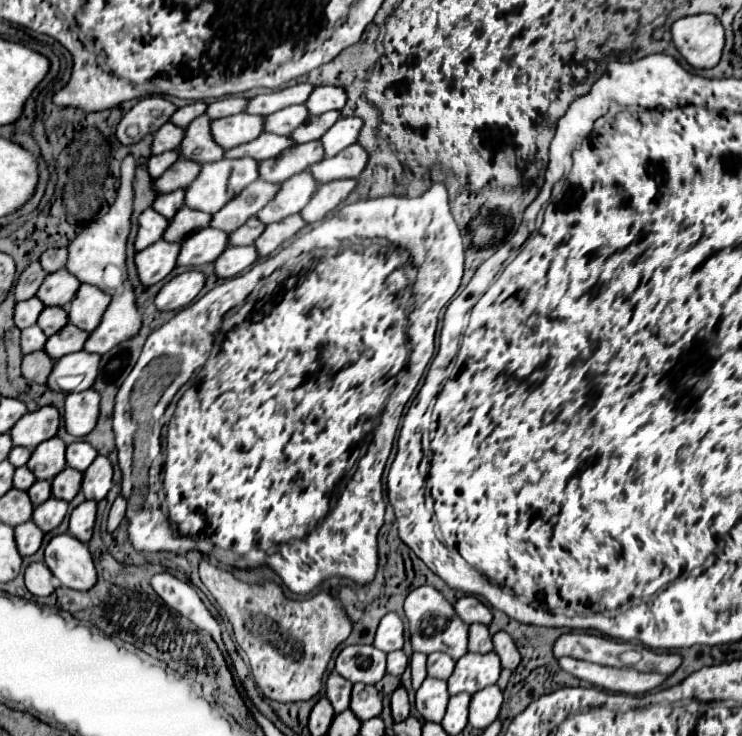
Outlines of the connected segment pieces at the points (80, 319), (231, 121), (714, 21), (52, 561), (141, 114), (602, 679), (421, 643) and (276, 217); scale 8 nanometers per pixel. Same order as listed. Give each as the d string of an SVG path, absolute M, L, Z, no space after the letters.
M81 284L75 298L69 302L67 318L73 326L91 332L99 324L107 304L109 304L109 296L105 292L101 292L93 284Z
M251 114L225 116L225 118L217 118L211 122L213 140L225 150L251 142L261 132L263 132L263 118L251 116Z
M713 14L685 16L671 26L671 38L689 66L703 70L721 60L725 34L721 20Z
M71 534L53 536L45 548L45 564L61 586L73 590L89 590L97 582L95 564L87 544Z
M159 96L139 100L117 124L117 140L127 146L139 142L145 134L157 132L175 110L177 108L169 100Z
M559 658L559 666L577 676L579 680L587 680L589 684L597 688L605 688L611 692L623 692L623 694L645 694L653 688L657 688L667 676L661 674L645 674L637 672L635 668L609 668L609 666L599 666L587 660L577 660L577 658Z
M419 586L405 598L405 616L409 620L411 646L415 652L443 652L449 654L453 660L459 660L463 654L467 654L469 626L455 614L453 606L433 586Z
M309 172L295 174L281 184L275 198L263 210L259 210L255 218L259 222L271 224L271 222L279 222L291 214L297 214L309 202L315 188L317 188L317 182L315 182L315 178L311 178Z

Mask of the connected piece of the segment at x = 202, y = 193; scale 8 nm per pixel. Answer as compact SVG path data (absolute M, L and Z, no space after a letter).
M223 158L223 160L213 162L213 164L209 162L207 166L201 168L199 176L185 190L185 206L187 208L193 208L193 210L201 210L201 212L215 214L235 194L239 194L245 186L249 186L253 180L259 178L257 166L259 166L259 162L255 162L253 158L239 158L239 160L227 160L227 158Z

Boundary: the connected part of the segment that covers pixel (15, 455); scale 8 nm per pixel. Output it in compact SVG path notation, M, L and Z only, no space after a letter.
M15 446L11 452L9 452L9 462L15 466L15 468L19 468L19 466L25 466L25 462L27 462L27 458L31 456L31 450L29 448L19 448L19 446Z

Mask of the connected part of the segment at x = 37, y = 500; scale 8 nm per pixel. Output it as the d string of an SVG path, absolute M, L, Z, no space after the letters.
M37 480L27 492L29 492L33 506L39 506L41 502L45 502L51 496L51 482L49 480Z

